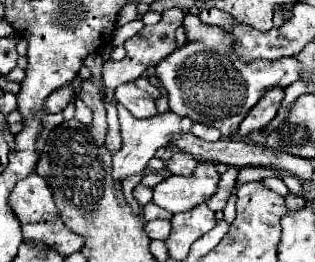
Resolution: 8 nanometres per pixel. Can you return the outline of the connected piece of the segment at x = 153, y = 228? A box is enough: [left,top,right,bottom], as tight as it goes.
[145,220,171,240]

